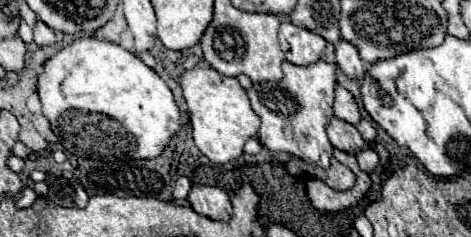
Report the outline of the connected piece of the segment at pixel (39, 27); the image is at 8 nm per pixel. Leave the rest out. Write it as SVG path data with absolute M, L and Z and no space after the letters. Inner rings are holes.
M36 20L36 26L34 26L34 42L38 46L48 46L48 44L54 44L56 42L54 30L50 26L46 26L42 20Z

